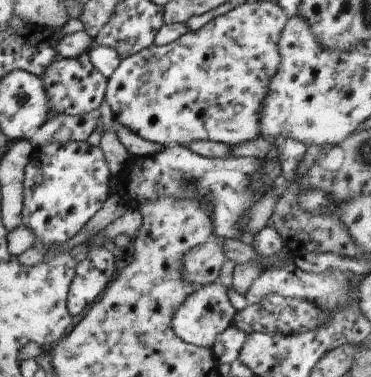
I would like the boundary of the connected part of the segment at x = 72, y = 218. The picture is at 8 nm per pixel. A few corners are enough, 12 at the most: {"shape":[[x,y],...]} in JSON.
{"shape":[[35,149],[23,226],[39,248],[75,236],[109,198],[103,151]]}

